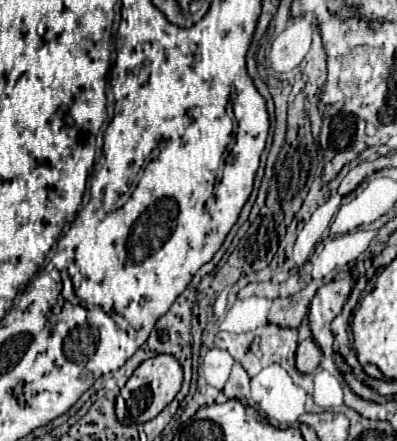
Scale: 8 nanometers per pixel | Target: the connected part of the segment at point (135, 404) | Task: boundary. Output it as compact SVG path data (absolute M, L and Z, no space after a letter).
M157 355L147 359L133 371L127 385L119 393L119 399L115 405L117 421L121 421L123 425L147 423L175 399L177 391L181 389L181 381L183 381L183 369L173 355Z

